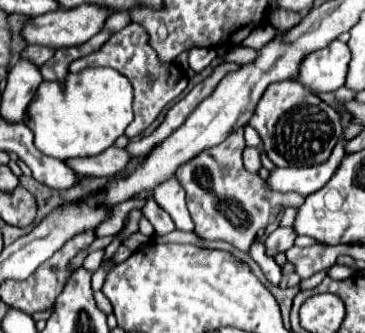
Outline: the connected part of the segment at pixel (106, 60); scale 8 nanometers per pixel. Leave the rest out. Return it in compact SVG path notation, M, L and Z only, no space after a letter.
M129 24L121 32L113 34L109 38L109 42L105 42L93 54L87 54L87 56L83 56L79 60L73 60L71 66L69 66L69 72L75 74L75 72L79 72L83 68L95 68L95 66L107 66L107 68L113 68L113 70L121 72L123 76L129 78L129 82L133 86L135 120L125 130L125 136L131 138L131 140L141 136L141 132L161 114L161 110L169 102L173 102L187 86L187 76L185 76L183 70L179 70L177 64L161 64L157 60L157 52L149 46L149 36L139 24Z

